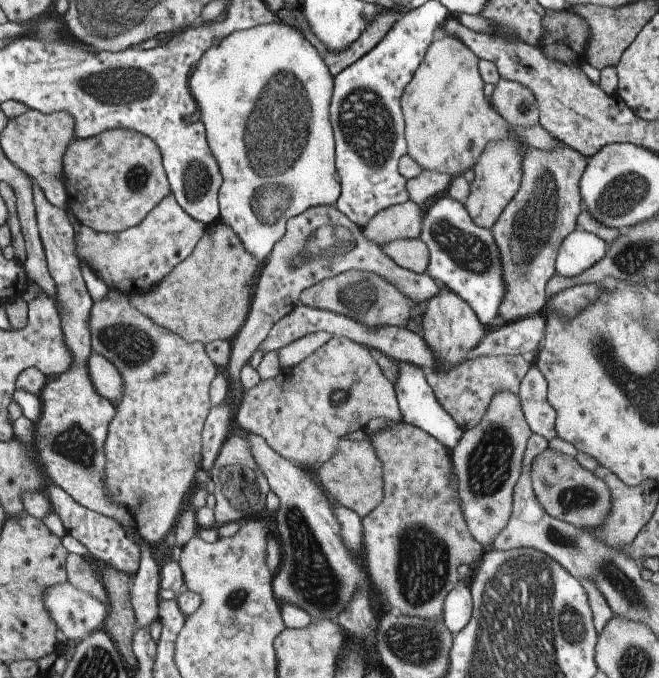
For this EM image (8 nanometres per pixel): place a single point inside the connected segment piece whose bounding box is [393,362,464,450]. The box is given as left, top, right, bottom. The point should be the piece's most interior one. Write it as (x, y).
(418, 404)

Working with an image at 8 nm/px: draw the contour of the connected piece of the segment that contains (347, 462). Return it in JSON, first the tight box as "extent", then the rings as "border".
{"extent":[316,436,384,519],"border":[[[370,436],[359,442],[342,438],[338,444],[338,452],[330,460],[326,460],[326,464],[322,464],[316,476],[326,494],[330,494],[348,510],[356,512],[360,519],[370,514],[384,497],[382,462],[374,452]]]}

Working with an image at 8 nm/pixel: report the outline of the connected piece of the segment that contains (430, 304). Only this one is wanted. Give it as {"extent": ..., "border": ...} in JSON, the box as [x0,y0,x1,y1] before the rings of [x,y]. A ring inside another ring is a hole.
{"extent":[422,286,486,372],"border":[[[446,286],[439,289],[440,292],[427,302],[422,330],[424,330],[423,338],[426,340],[426,344],[430,346],[434,356],[438,356],[438,364],[434,371],[446,372],[466,360],[468,352],[476,344],[480,344],[480,340],[486,335],[486,328],[480,324],[474,310],[462,296],[458,296]]]}

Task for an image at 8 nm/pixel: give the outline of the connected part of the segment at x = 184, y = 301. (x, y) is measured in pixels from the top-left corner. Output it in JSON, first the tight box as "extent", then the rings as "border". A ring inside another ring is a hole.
{"extent":[132,219,256,346],"border":[[[218,219],[208,226],[204,236],[198,240],[196,248],[188,258],[180,262],[170,274],[166,274],[162,281],[151,292],[142,295],[132,295],[134,306],[148,316],[154,324],[168,328],[174,335],[180,336],[188,343],[201,343],[206,346],[215,341],[231,341],[237,336],[244,325],[254,292],[254,274],[256,274],[256,260],[250,256],[228,224],[222,224]]]}

